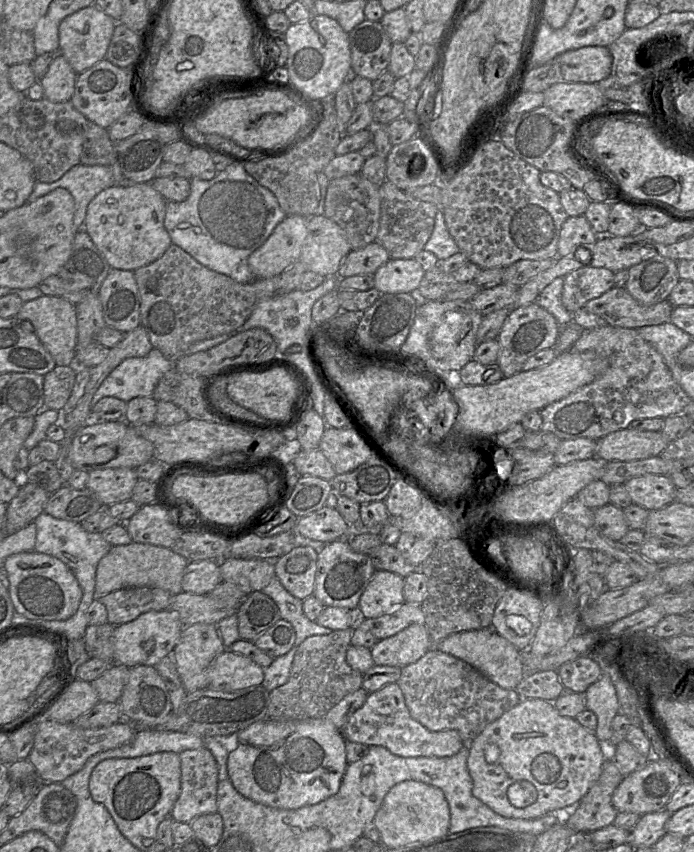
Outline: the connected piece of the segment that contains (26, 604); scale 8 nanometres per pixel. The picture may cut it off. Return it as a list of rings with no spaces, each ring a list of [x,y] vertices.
[[[35,551],[9,556],[4,563],[7,589],[18,614],[28,619],[66,620],[74,615],[82,598],[82,589],[71,571],[61,560]]]

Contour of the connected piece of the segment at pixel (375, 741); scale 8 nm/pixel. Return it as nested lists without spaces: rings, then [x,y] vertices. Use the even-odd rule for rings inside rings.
[[[397,683],[368,694],[363,706],[342,727],[341,734],[346,741],[381,746],[401,757],[451,757],[468,745],[456,730],[430,731],[413,719]]]

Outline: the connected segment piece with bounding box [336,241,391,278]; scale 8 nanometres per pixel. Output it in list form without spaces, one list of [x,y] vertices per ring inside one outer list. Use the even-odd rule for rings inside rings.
[[[374,241],[362,248],[352,249],[342,261],[336,277],[374,274],[390,259],[388,251],[379,242]]]

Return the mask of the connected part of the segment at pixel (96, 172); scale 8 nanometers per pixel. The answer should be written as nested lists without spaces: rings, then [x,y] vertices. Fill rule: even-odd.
[[[78,164],[70,168],[55,182],[36,181],[27,202],[33,202],[56,188],[67,189],[75,201],[73,224],[75,230],[79,231],[83,229],[91,200],[112,185],[114,185],[114,174],[111,166]]]

